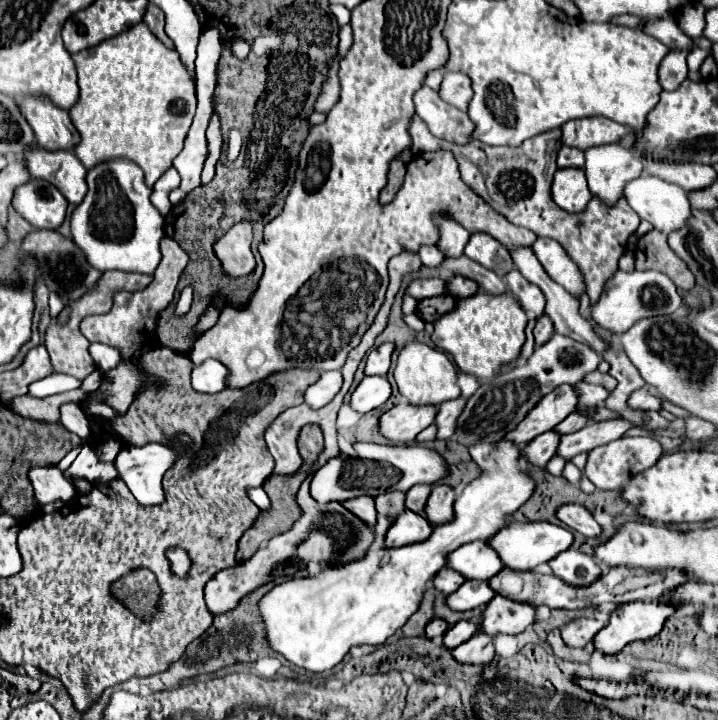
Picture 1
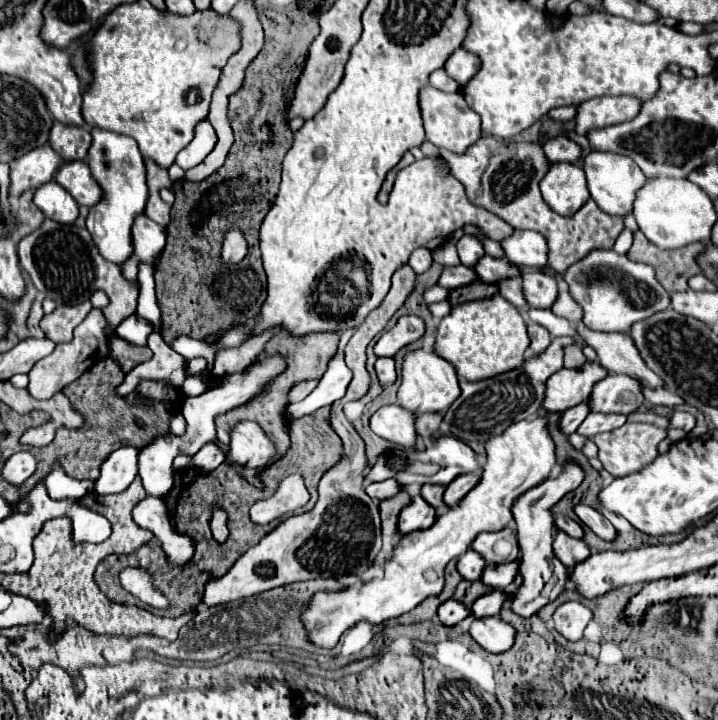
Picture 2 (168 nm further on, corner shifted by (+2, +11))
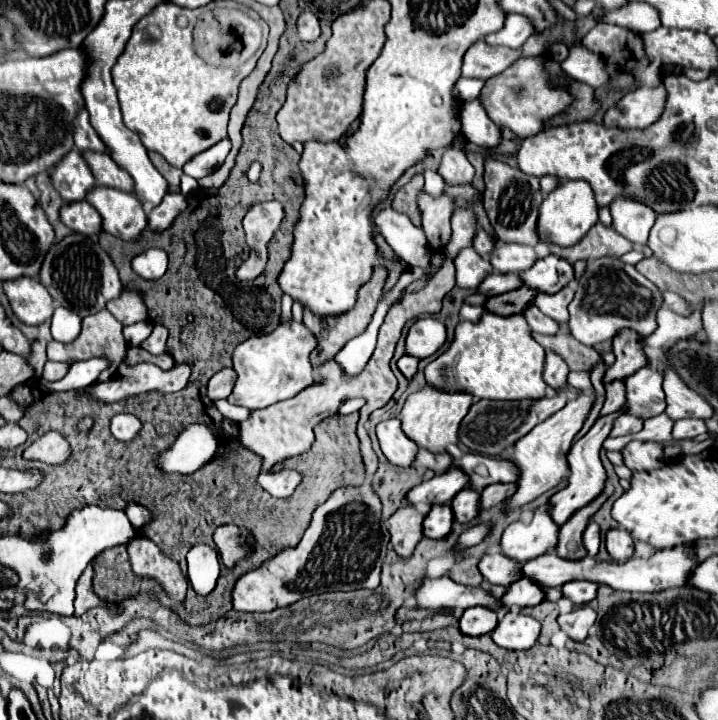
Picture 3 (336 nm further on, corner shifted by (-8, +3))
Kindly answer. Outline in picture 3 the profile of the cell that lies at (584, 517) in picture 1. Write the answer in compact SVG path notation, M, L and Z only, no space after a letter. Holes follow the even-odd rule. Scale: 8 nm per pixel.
M610 529L606 533L606 549L616 563L624 563L634 555L634 539L624 529Z

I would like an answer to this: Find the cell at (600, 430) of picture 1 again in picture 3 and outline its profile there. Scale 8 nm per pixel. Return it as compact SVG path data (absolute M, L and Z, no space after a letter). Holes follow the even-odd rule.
M624 413L616 419L614 423L614 429L610 433L610 437L620 437L620 435L630 435L630 433L638 433L644 425L644 419L636 417L636 415L630 415L630 413Z

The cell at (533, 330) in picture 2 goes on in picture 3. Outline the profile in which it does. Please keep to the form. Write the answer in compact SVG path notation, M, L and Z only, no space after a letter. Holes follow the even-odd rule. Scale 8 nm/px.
M546 351L546 365L544 365L544 381L548 383L548 387L552 387L554 391L564 391L568 387L566 377L568 377L570 369L564 363L564 359L552 351Z

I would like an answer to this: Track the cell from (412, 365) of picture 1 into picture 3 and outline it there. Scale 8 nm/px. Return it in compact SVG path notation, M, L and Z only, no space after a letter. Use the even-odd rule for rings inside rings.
M422 387L404 403L404 409L400 413L402 431L422 449L428 449L432 453L450 453L450 449L458 445L458 427L468 409L472 407L472 403L472 395L442 393L432 387Z

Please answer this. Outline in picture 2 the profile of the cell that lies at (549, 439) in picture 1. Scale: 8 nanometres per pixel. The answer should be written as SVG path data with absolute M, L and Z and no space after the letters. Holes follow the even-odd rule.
M576 405L572 409L566 409L562 415L560 415L560 421L558 421L558 427L564 435L570 435L578 429L578 425L584 421L584 417L588 415L588 405Z

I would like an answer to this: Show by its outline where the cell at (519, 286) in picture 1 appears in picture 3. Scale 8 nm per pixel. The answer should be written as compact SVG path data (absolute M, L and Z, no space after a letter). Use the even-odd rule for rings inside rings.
M564 287L560 293L554 293L554 295L546 295L546 293L540 293L534 301L534 305L546 313L548 317L552 317L556 323L566 323L568 321L568 305L574 297L574 291L572 287Z

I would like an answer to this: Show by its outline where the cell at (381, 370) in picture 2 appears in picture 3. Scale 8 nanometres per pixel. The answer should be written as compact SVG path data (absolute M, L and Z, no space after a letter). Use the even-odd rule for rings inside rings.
M404 355L404 357L398 361L398 367L400 367L400 371L402 371L408 379L412 379L414 373L416 373L418 361L420 361L420 359L416 359L416 357L412 357L412 355Z

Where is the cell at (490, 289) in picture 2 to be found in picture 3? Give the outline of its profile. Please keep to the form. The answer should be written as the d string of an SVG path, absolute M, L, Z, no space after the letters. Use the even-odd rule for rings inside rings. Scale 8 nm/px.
M516 289L516 291L510 291L510 293L504 293L504 295L496 295L496 297L490 297L488 303L486 303L486 309L490 313L496 313L496 315L518 315L518 313L524 313L524 309L534 301L538 293L534 289Z

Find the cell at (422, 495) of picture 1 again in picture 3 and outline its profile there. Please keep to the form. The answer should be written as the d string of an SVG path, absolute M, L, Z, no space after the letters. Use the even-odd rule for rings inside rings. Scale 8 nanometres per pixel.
M464 489L450 501L450 507L454 511L456 521L468 523L480 513L480 493L474 489Z

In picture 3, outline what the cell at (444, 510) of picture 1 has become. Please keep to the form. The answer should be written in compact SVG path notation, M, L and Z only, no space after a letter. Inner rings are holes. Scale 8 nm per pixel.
M496 483L496 485L488 485L484 487L482 495L480 495L480 505L482 509L490 509L494 505L500 505L504 501L508 501L512 497L512 491L516 491L516 483Z

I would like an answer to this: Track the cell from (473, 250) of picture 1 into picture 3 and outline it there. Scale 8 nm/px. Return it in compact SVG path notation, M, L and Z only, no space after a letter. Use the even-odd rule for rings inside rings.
M462 249L456 255L456 287L476 291L480 281L492 273L492 265L474 249Z

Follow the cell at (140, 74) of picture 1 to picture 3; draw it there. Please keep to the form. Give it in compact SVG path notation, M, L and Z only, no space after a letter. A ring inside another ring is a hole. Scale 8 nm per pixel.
M172 3L158 5L152 13L148 13L134 25L132 37L128 39L124 53L118 57L118 61L112 69L114 85L118 89L118 99L120 99L120 107L122 107L124 125L130 131L138 133L142 145L148 151L160 153L174 167L182 167L194 155L206 151L208 147L212 147L218 141L222 141L224 137L228 137L228 133L226 133L228 115L238 99L238 85L246 75L250 75L250 71L254 69L254 63L258 59L258 55L256 55L238 69L208 65L206 61L202 61L196 55L196 51L192 47L194 21L196 19L190 9L182 9ZM180 17L186 17L186 25L178 23Z

